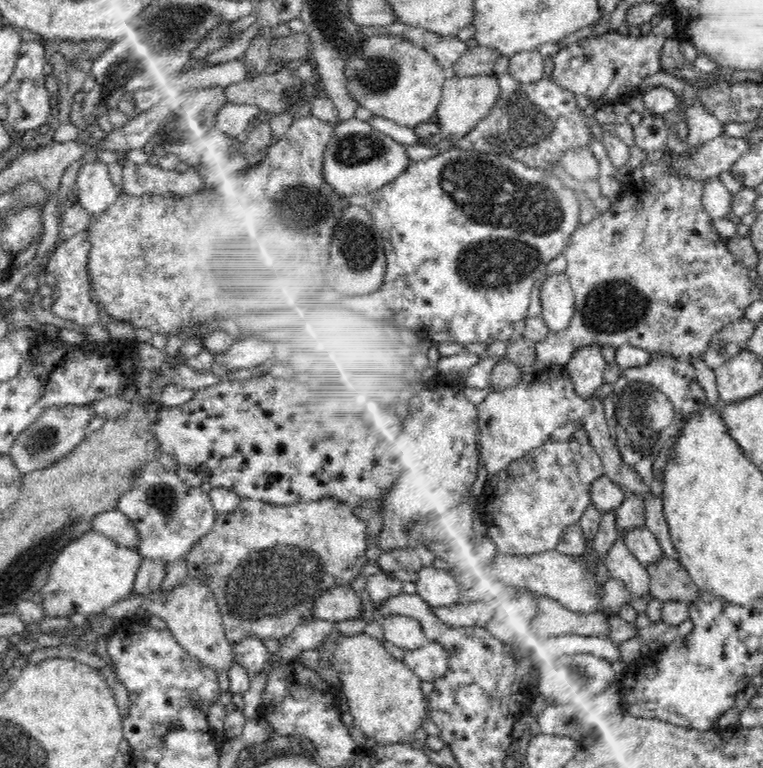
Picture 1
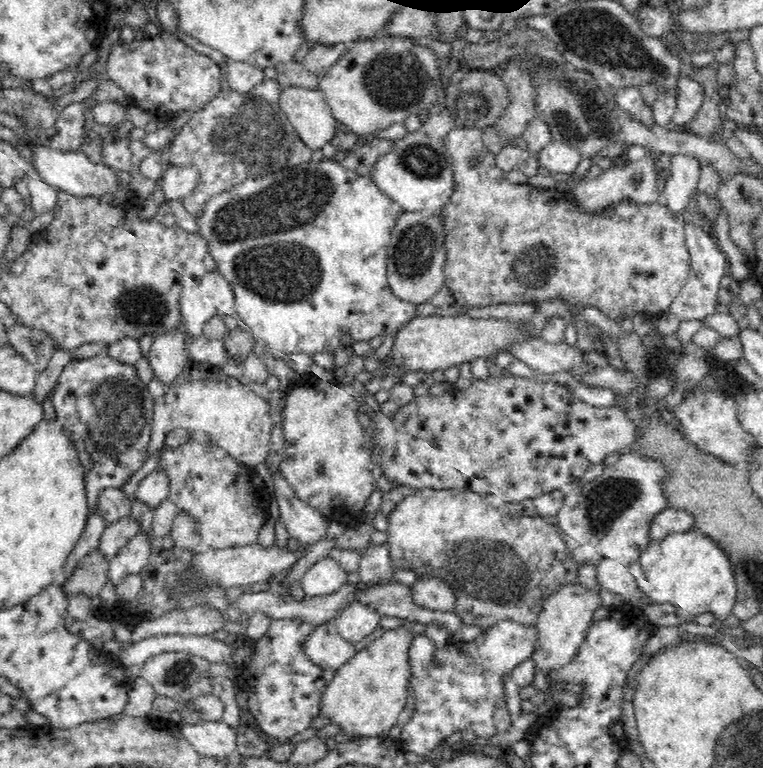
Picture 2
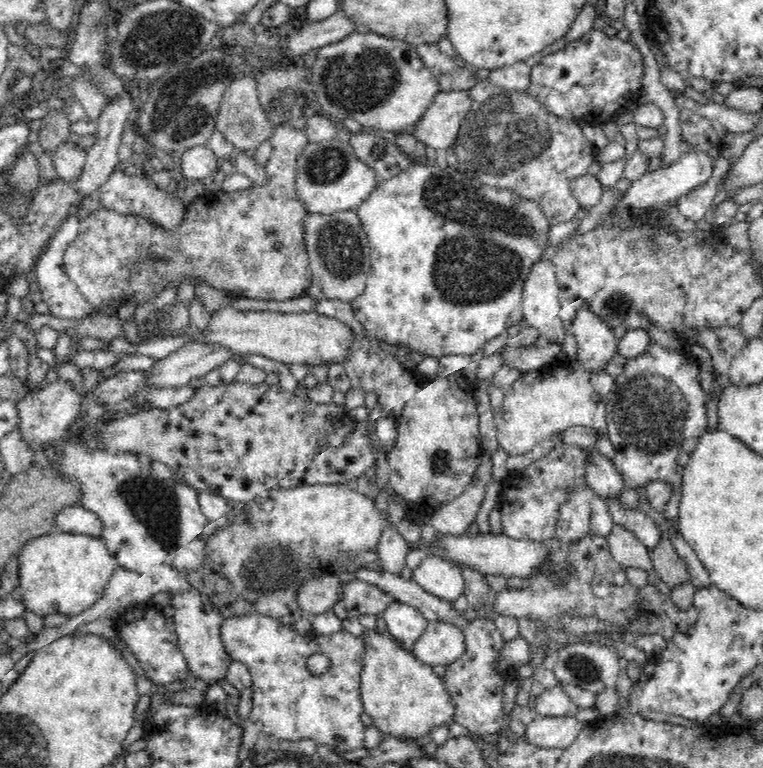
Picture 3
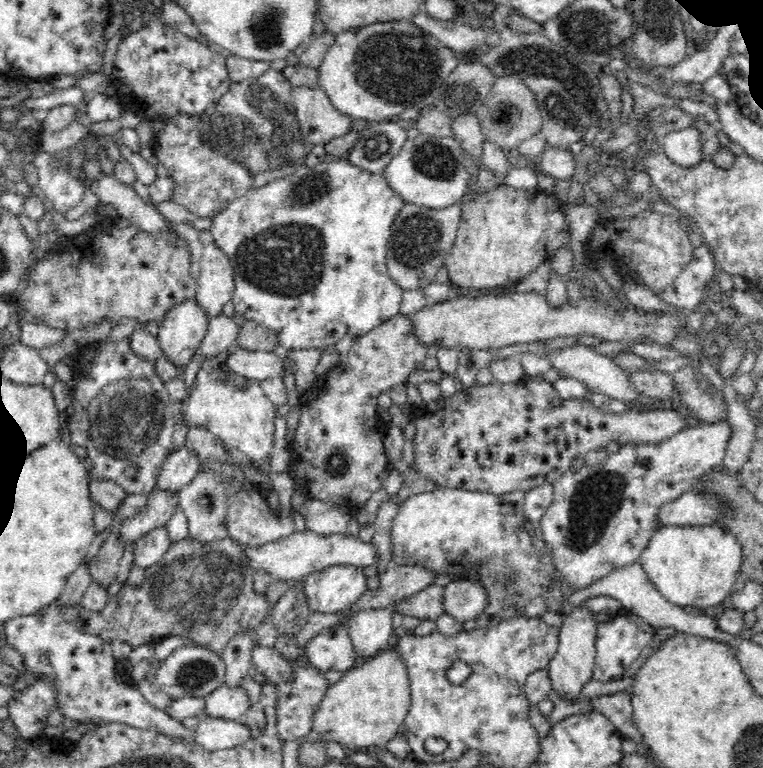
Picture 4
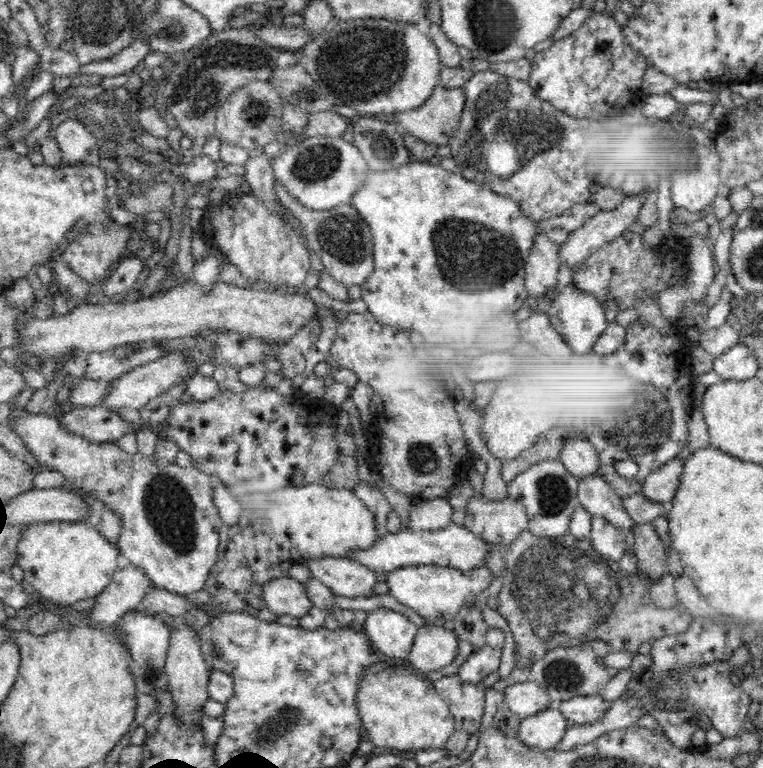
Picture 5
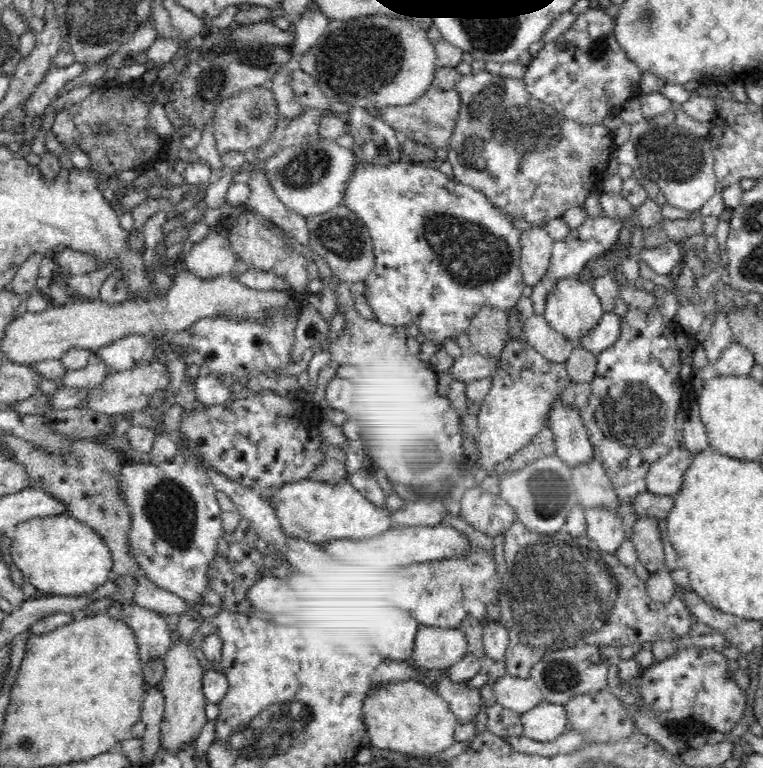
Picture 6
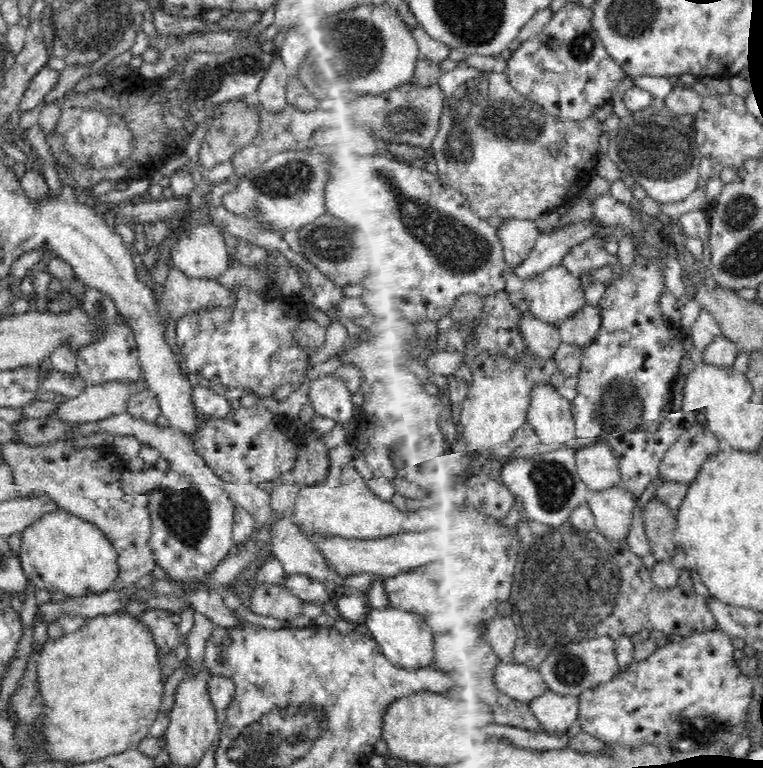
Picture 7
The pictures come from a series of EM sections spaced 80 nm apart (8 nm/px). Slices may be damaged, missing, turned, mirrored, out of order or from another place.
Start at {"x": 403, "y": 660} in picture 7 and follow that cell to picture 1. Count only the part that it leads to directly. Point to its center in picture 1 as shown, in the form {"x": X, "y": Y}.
{"x": 404, "y": 632}

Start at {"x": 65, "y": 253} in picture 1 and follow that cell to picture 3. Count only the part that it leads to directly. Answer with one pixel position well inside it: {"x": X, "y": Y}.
{"x": 60, "y": 294}

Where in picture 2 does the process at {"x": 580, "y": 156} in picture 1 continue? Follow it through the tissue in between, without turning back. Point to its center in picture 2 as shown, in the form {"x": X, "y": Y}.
{"x": 177, "y": 183}

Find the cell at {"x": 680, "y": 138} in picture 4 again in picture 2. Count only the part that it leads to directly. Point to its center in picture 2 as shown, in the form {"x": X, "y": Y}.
{"x": 677, "y": 197}

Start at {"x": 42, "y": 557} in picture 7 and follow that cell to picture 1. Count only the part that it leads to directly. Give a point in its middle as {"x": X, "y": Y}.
{"x": 92, "y": 572}

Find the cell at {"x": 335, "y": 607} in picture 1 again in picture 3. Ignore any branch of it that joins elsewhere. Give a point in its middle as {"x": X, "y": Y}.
{"x": 317, "y": 595}

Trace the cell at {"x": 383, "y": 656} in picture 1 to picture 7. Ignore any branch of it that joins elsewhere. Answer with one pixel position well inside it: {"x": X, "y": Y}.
{"x": 427, "y": 729}

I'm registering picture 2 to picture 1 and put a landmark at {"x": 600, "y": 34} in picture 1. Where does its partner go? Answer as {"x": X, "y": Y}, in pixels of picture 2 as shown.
{"x": 167, "y": 44}

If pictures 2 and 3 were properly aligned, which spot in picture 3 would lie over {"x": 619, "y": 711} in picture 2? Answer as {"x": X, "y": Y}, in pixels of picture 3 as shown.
{"x": 146, "y": 709}

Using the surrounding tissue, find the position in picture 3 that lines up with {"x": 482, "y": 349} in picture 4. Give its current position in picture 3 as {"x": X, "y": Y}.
{"x": 269, "y": 356}

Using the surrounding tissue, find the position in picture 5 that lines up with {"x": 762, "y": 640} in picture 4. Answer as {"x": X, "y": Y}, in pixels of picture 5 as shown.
{"x": 0, "y": 640}

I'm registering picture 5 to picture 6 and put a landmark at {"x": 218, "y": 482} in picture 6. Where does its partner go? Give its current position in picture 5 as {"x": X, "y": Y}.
{"x": 218, "y": 482}

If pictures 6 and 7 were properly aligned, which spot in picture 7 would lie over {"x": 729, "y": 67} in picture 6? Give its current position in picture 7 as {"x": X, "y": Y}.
{"x": 716, "y": 62}

